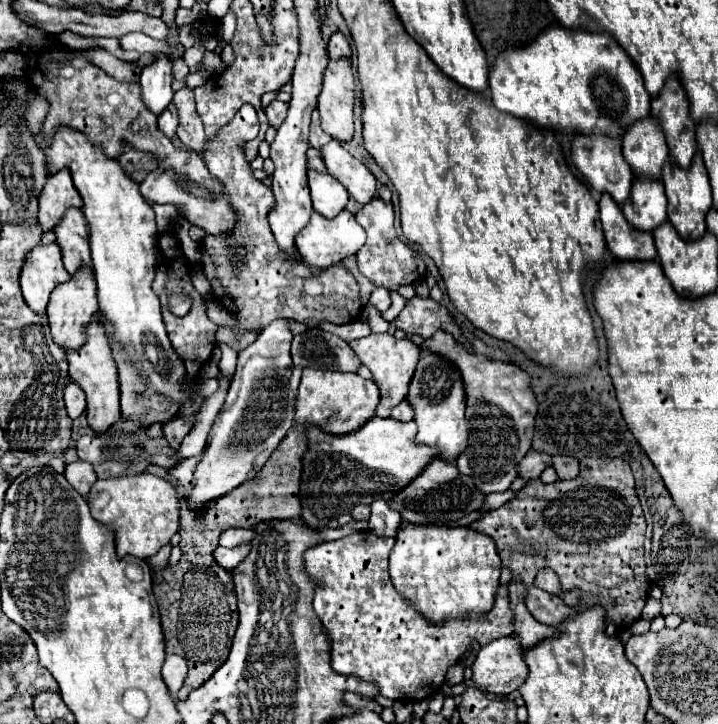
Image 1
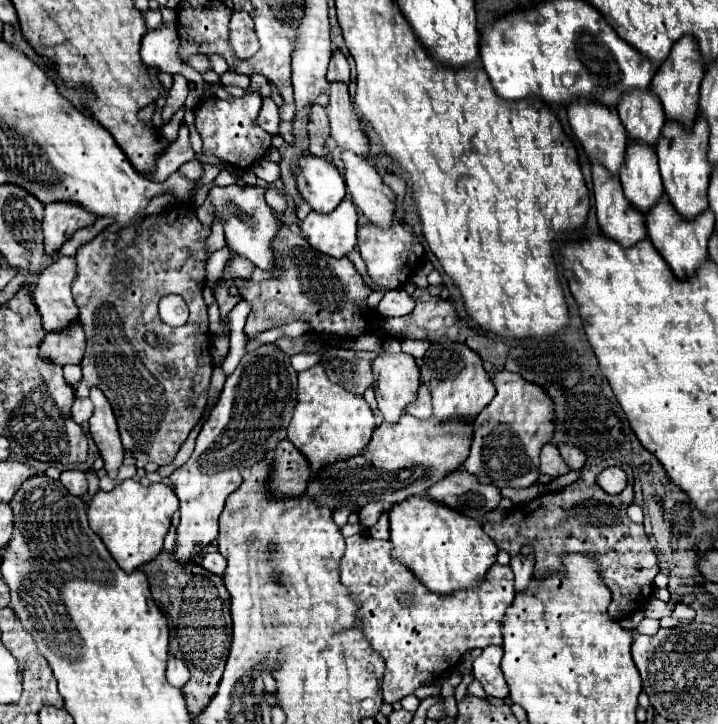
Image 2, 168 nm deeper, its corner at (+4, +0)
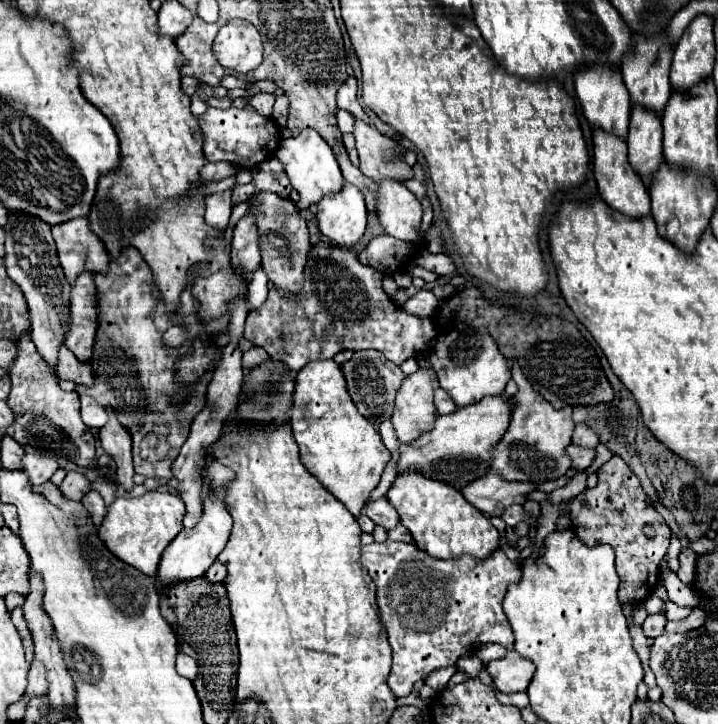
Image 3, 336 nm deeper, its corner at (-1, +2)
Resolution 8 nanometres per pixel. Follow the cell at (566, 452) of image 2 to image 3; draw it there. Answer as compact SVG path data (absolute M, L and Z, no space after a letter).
M581 423L581 425L575 425L571 443L577 447L583 447L583 449L595 449L599 445L599 439L595 437L593 431L587 431L587 427L583 427L583 423Z

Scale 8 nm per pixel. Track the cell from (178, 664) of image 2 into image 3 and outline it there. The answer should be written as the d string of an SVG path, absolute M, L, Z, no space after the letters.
M179 653L177 655L177 673L193 681L197 677L197 663L195 663L195 659L185 655L185 653Z

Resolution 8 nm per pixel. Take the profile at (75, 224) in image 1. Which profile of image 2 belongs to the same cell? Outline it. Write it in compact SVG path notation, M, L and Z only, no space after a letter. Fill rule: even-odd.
M176 205L164 213L148 215L142 227L136 231L134 243L126 249L118 251L118 235L114 231L102 231L76 253L78 277L72 285L72 293L80 309L80 323L88 339L88 347L82 361L82 379L76 385L76 397L88 397L92 387L102 389L116 415L122 445L126 451L132 453L136 467L144 467L150 461L158 465L170 465L180 445L186 441L186 437L202 417L202 411L208 403L208 385L214 369L210 357L206 303L202 301L206 263L210 259L210 253L206 251L204 243L208 237L210 229L198 221L194 207ZM122 261L130 265L130 289L122 293L122 297L118 297L118 293L110 289L110 281L114 281L114 277L110 277L110 269L114 269L114 265ZM168 293L178 293L190 309L190 319L184 327L170 327L158 317L158 301ZM148 329L156 331L158 337L166 337L172 343L172 347L164 349L160 345L146 345L144 333Z

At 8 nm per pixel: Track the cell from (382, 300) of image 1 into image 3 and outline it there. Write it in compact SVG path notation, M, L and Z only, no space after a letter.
M421 289L417 293L413 293L403 305L401 309L409 315L419 315L419 317L429 317L435 313L435 307L439 305L439 299L427 291L427 289Z

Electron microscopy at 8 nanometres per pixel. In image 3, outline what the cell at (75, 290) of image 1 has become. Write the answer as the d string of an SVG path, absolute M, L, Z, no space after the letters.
M61 345L57 355L57 377L71 379L77 385L91 387L91 363L79 361L65 345Z

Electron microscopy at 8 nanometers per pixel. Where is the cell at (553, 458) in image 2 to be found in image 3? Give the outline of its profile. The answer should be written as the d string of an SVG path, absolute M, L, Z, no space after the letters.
M569 445L567 449L567 455L571 457L571 467L575 469L575 471L583 471L583 469L587 469L589 465L591 465L591 461L593 461L593 457L595 457L595 451L591 451L591 449L583 449L583 447L575 447L575 445Z

